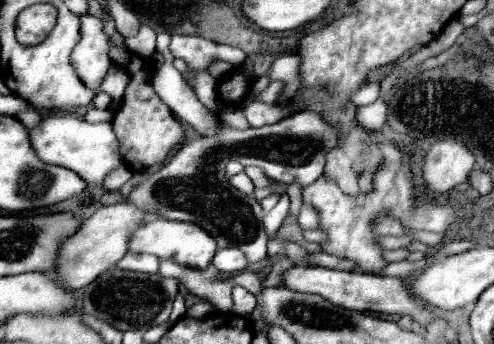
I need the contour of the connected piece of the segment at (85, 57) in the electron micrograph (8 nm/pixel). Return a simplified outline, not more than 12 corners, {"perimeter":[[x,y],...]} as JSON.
{"perimeter":[[80,16],[80,42],[70,54],[78,78],[96,92],[112,98],[98,90],[108,66],[108,38],[96,16]]}

